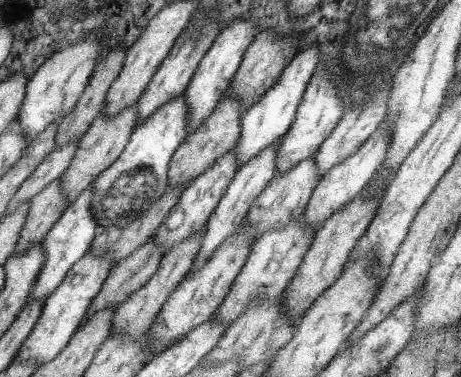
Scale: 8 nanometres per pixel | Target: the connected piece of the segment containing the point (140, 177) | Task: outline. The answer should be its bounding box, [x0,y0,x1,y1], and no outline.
[93,95,190,230]

